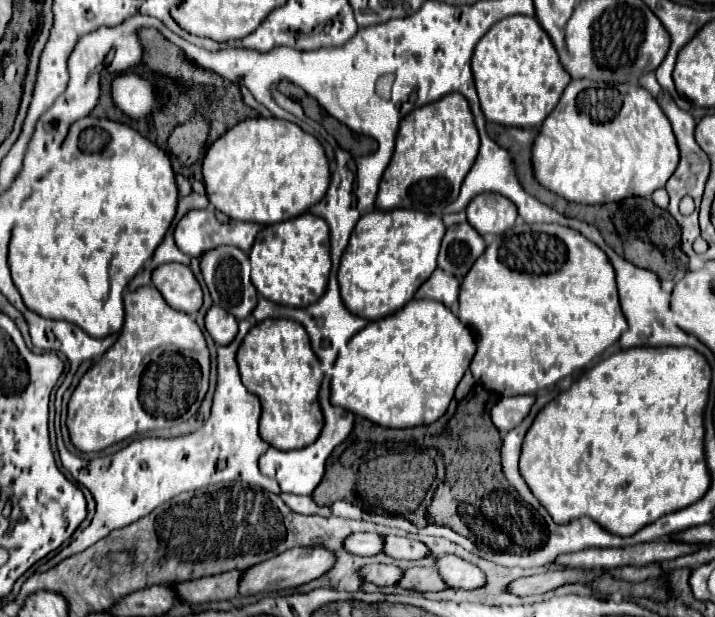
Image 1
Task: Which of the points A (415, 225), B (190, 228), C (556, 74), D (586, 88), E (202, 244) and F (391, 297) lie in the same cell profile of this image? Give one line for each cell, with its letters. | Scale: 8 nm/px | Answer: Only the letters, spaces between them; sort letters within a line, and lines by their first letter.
A F
B E
C
D

